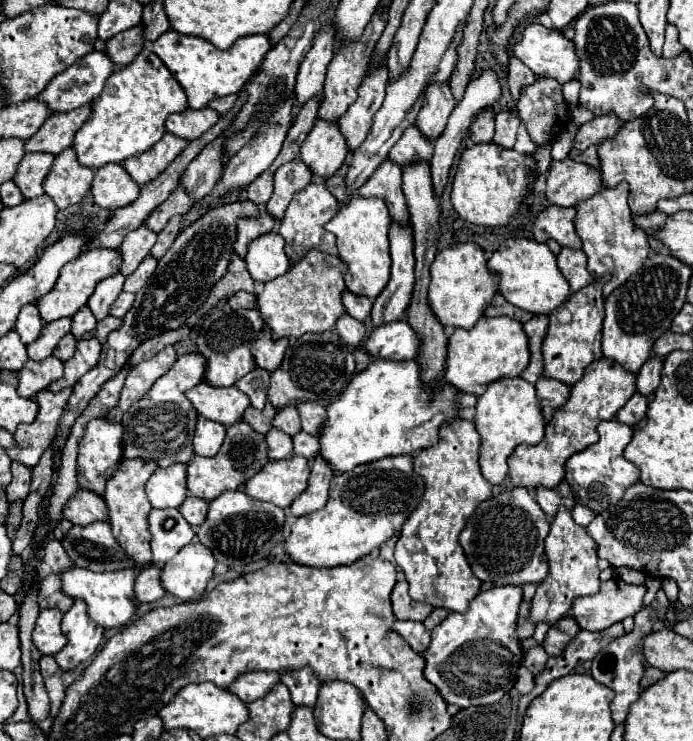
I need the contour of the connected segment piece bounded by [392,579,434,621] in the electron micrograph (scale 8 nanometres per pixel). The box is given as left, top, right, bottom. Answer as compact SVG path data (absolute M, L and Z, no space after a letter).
M400 579L392 591L392 609L398 619L410 619L410 621L424 621L432 613L432 605L416 603L408 595L408 583L406 579Z

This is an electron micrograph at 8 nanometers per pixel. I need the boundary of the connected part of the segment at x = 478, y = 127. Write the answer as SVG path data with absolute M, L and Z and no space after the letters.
M482 111L472 127L470 127L470 139L474 143L490 143L494 139L494 113L492 111Z

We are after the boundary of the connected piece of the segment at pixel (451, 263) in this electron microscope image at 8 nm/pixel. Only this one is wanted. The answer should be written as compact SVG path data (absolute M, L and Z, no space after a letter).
M458 243L442 249L436 255L436 261L432 263L430 273L432 273L432 281L428 289L428 303L444 327L472 329L472 325L476 325L476 321L484 315L486 307L492 303L492 297L498 293L498 285L500 285L498 273L488 269L488 259L484 257L484 249L476 243Z

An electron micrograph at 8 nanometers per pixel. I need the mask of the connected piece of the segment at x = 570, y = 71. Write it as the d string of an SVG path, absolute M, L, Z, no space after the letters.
M532 23L524 29L522 41L514 47L514 55L520 57L520 61L528 65L536 77L552 77L558 83L572 81L580 69L580 59L576 57L576 47L572 45L572 41L566 39L560 31L546 29L540 23Z

